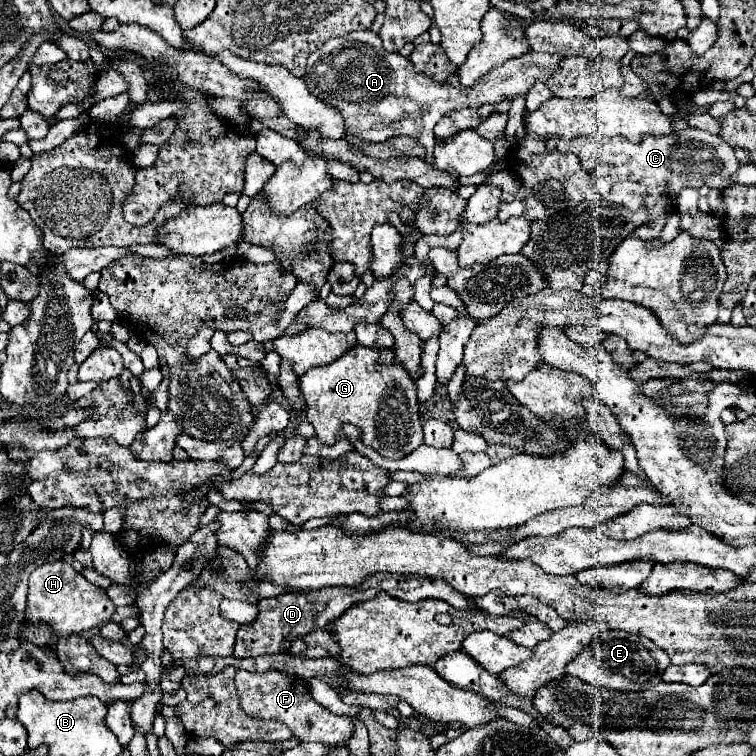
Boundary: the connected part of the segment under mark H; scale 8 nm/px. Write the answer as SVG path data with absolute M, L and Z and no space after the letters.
M64 560L44 562L30 574L26 618L30 622L46 622L60 636L70 636L72 632L84 632L88 628L100 626L112 620L114 612L116 612L116 606L108 598L106 590L88 582L80 572L76 572Z

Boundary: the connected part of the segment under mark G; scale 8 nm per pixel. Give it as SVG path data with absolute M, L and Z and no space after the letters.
M354 346L350 348L344 356L334 360L332 364L312 368L300 376L300 390L304 394L304 400L308 404L308 422L316 428L316 436L324 444L334 444L342 436L336 432L340 424L350 422L362 430L362 442L366 446L372 446L378 454L386 458L400 458L412 452L412 448L418 448L422 444L422 428L418 422L418 400L416 400L416 384L410 378L408 370L398 364L378 364L380 358L380 348L364 348L364 346Z

